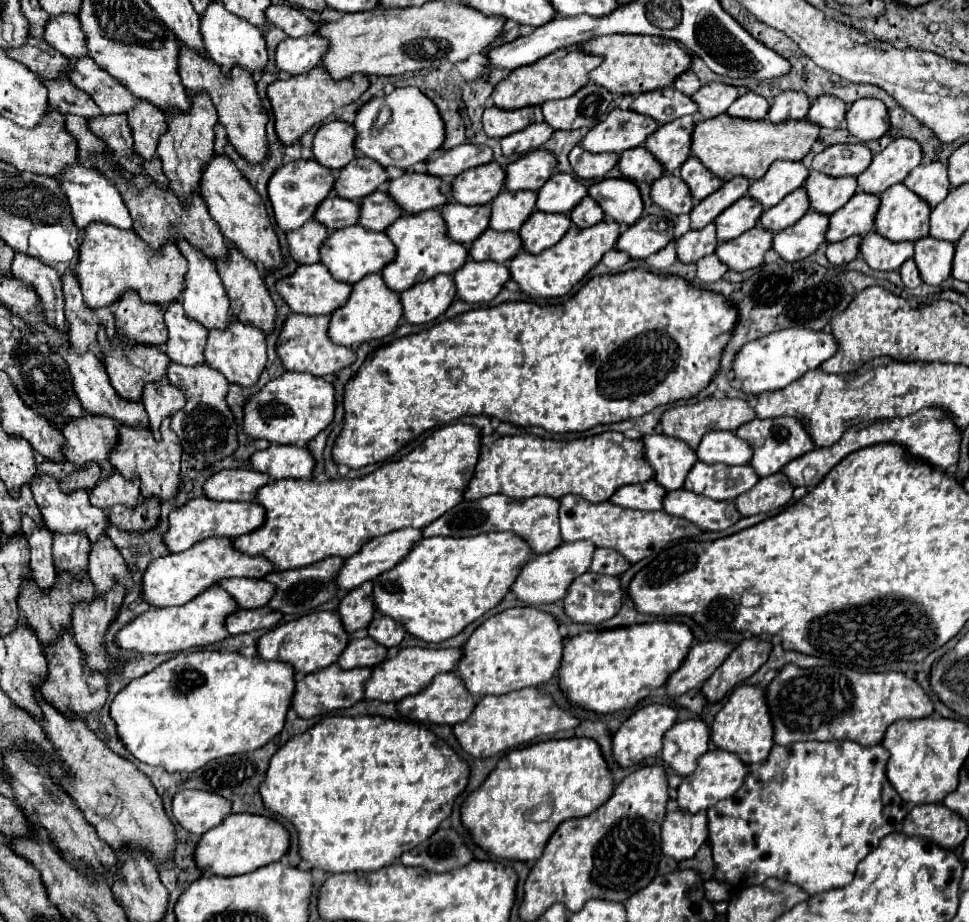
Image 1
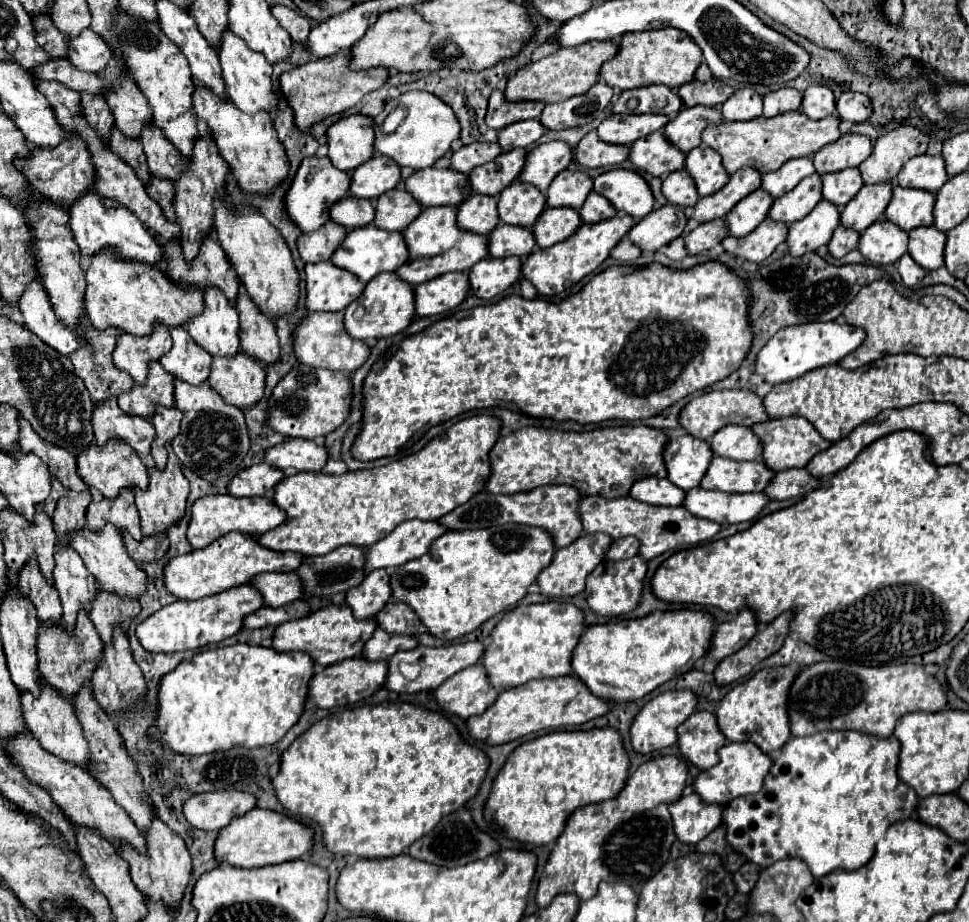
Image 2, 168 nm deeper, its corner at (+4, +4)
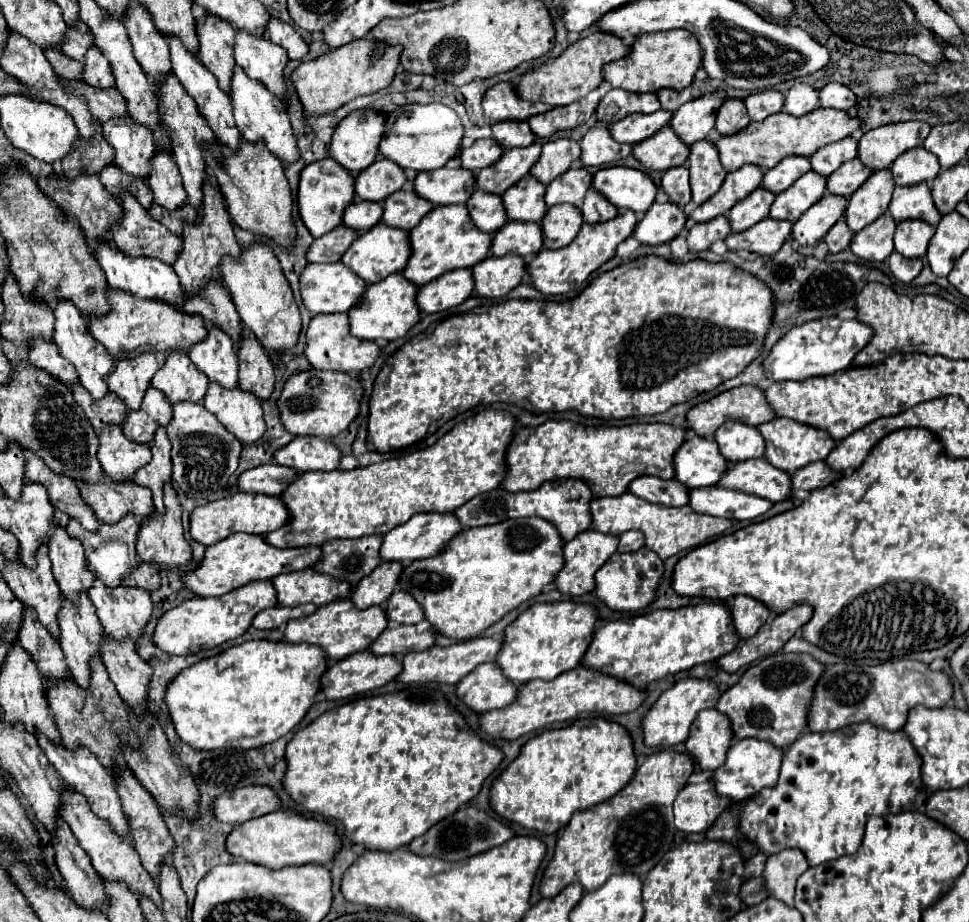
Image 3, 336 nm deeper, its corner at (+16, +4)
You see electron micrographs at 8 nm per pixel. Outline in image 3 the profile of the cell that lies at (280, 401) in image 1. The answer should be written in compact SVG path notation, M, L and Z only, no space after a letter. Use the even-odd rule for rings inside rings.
M308 370L292 376L282 390L278 400L280 416L284 426L296 436L320 436L334 438L344 432L350 422L360 414L360 402L364 388L358 378L352 378L346 372L330 370Z

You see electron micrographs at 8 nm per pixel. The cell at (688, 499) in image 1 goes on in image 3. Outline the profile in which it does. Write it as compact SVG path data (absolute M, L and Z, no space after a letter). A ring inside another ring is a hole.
M720 486L690 490L690 506L700 514L722 516L730 520L752 520L772 508L772 502L754 494L742 494Z

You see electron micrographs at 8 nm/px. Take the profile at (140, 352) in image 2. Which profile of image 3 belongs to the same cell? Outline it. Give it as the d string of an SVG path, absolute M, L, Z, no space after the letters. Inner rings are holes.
M152 352L120 360L116 364L116 372L112 372L112 376L108 378L110 392L114 392L120 400L124 400L128 410L138 410L152 376L164 366L164 360L166 354L160 354L158 358Z

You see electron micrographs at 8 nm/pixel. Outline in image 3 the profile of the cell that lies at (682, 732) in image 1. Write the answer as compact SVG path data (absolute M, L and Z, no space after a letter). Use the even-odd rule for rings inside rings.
M702 710L690 728L686 748L702 770L712 772L724 764L732 742L734 732L728 716L718 710Z

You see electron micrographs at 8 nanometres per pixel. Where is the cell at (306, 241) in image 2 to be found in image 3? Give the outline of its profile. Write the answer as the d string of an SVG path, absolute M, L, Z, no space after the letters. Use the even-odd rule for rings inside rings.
M342 226L336 228L320 238L316 238L306 254L308 262L340 262L344 252L350 248L350 244L358 238L358 232Z

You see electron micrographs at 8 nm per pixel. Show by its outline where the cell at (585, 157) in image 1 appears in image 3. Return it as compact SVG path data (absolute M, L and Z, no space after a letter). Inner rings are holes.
M606 124L594 126L586 132L586 136L580 140L582 146L582 164L588 166L602 166L602 164L612 164L618 162L626 156L632 154L632 146L630 144L620 144L616 142Z

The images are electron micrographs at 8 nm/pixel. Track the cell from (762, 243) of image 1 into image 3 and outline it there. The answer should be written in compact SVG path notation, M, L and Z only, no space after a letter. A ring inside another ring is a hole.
M762 220L760 224L754 224L752 228L748 228L748 232L740 232L740 234L732 234L726 240L726 246L730 250L748 250L748 252L756 252L762 256L770 256L776 254L782 244L786 242L786 238L792 232L792 224L788 220Z

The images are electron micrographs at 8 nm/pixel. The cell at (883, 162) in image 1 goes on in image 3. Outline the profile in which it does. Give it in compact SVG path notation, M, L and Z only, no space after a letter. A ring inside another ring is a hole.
M896 122L866 132L858 142L860 160L872 168L882 170L910 148L922 146L930 126L926 122Z

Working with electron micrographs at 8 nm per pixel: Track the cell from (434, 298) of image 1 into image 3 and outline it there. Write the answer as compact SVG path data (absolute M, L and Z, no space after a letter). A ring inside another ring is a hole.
M472 268L452 270L420 288L418 306L422 312L428 314L442 312L466 302L472 296L472 292L474 292Z

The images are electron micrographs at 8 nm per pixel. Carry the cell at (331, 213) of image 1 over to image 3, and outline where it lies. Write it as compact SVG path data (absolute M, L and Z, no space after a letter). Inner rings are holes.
M352 202L344 212L344 224L352 230L368 232L382 218L384 206L380 202Z

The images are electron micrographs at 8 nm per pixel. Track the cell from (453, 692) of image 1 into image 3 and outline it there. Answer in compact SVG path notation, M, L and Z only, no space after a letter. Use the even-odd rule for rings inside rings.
M496 662L480 664L458 684L458 698L462 698L476 712L500 710L516 702L518 686L508 680Z

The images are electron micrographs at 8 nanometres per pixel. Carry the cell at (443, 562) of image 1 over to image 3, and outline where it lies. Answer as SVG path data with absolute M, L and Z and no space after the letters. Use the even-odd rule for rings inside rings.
M536 516L466 528L440 556L410 562L398 586L416 598L434 630L448 638L468 640L552 584L564 568L562 548L560 532Z

